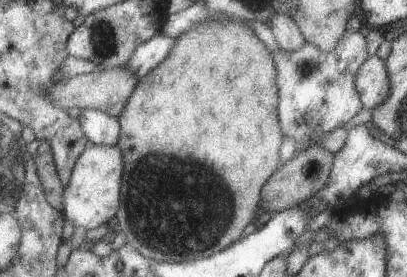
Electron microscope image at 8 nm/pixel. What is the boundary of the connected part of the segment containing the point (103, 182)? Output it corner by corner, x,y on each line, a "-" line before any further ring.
90,143
87,152
80,157
79,164
76,165
72,184
66,189
66,209
63,211
67,219
76,227
86,230
112,225
112,219
122,207
126,169
124,151
119,146

